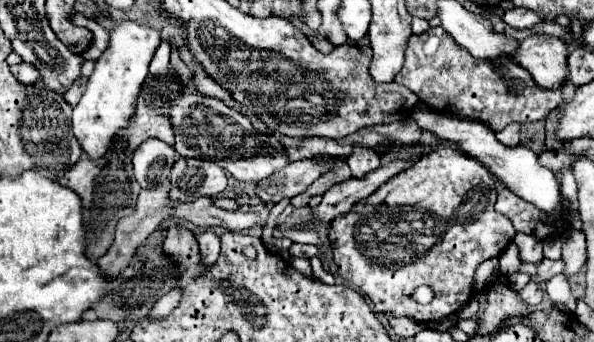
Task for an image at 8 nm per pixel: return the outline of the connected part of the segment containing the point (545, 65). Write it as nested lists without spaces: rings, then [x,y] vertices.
[[[532,34],[518,42],[514,50],[514,60],[526,68],[542,88],[554,88],[568,80],[566,58],[568,46],[560,38],[546,34]]]

